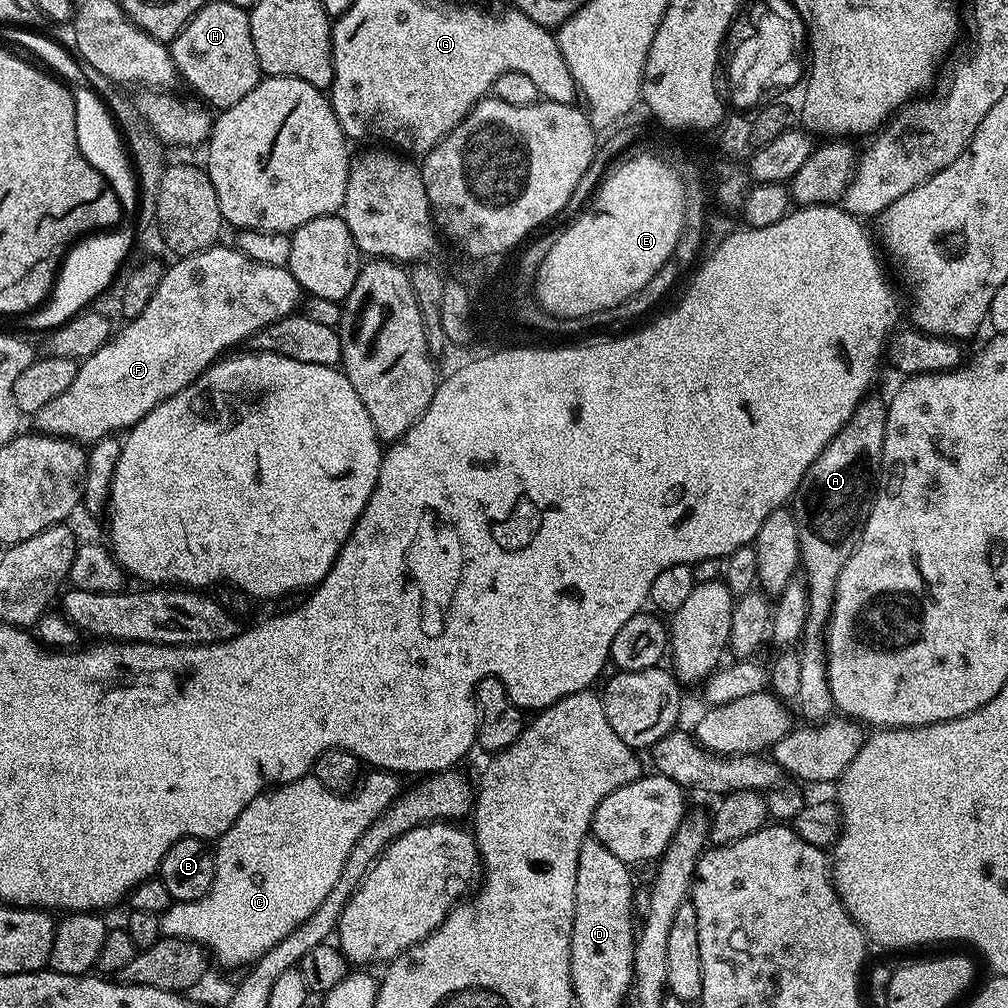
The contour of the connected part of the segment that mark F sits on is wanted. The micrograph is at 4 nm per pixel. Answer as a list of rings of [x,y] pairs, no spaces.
[[[213,246],[207,248],[205,252],[199,252],[193,256],[181,256],[175,262],[173,268],[169,267],[164,273],[162,282],[158,282],[158,290],[154,290],[154,294],[150,298],[150,302],[146,302],[146,310],[142,310],[142,314],[138,314],[138,318],[127,321],[123,325],[124,328],[115,333],[111,337],[109,343],[104,344],[94,354],[90,354],[85,360],[79,361],[76,377],[74,382],[70,382],[70,386],[62,394],[58,394],[58,398],[54,398],[54,402],[46,402],[46,406],[42,406],[40,412],[35,413],[34,420],[41,433],[45,436],[64,436],[67,440],[74,440],[81,446],[91,446],[100,440],[103,436],[111,436],[113,434],[123,433],[136,425],[139,420],[146,414],[150,414],[150,410],[154,410],[154,406],[158,406],[166,398],[170,398],[174,394],[178,394],[186,386],[194,383],[201,374],[221,359],[235,344],[240,344],[243,340],[251,341],[257,332],[261,332],[266,326],[270,326],[274,322],[278,322],[282,318],[293,315],[297,311],[296,308],[300,304],[300,296],[302,297],[302,289],[299,282],[290,275],[287,268],[279,268],[278,266],[266,266],[262,262],[254,262],[250,258],[246,258],[246,254],[242,254],[239,248],[229,246],[229,248],[220,248],[221,246]]]

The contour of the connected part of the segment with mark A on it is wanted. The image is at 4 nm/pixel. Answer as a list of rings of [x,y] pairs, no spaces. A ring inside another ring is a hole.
[[[876,394],[869,395],[856,407],[856,413],[850,422],[824,447],[818,458],[806,470],[800,487],[790,504],[790,510],[796,515],[798,538],[800,539],[800,562],[802,576],[808,586],[808,621],[804,624],[802,645],[804,652],[799,653],[802,662],[800,686],[794,701],[794,708],[800,711],[801,721],[823,722],[833,715],[834,705],[830,686],[828,685],[828,654],[826,651],[826,625],[832,611],[832,602],[836,598],[838,574],[842,574],[842,566],[854,554],[858,542],[862,538],[862,530],[866,526],[866,518],[870,518],[872,501],[876,495],[876,482],[880,474],[882,446],[886,438],[886,414],[888,405]]]

